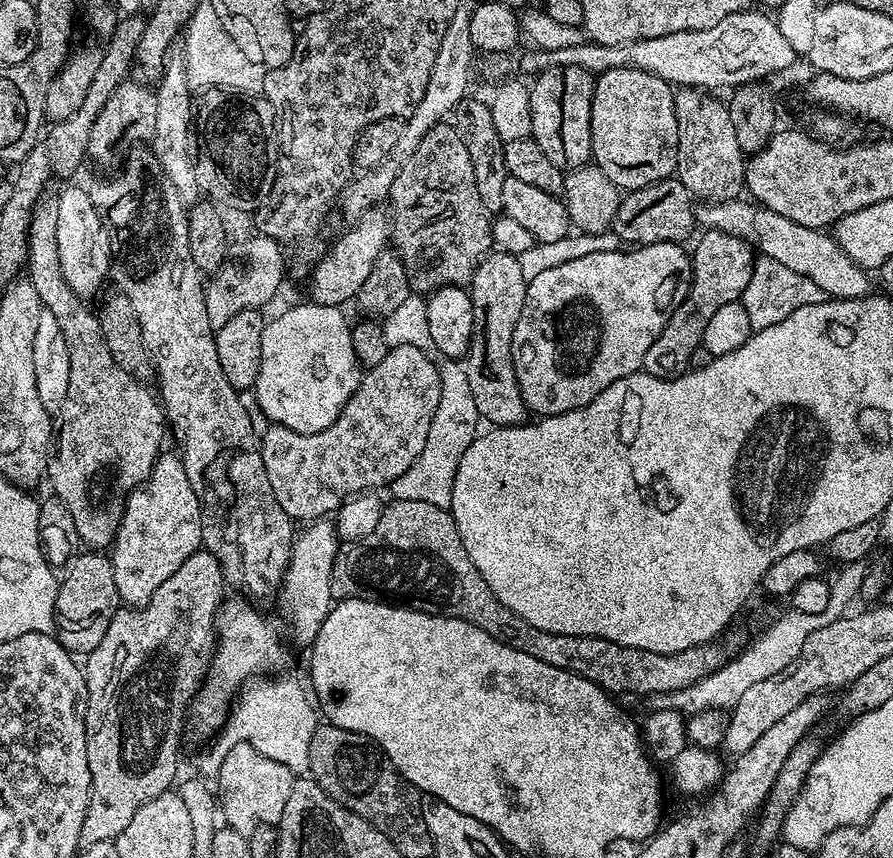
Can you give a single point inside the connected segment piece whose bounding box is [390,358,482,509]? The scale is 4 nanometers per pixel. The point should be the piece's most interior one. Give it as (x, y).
(430, 478)

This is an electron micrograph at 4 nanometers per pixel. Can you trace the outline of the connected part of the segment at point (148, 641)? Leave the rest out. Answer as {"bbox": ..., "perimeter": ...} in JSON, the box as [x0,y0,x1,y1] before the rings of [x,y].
{"bbox":[81,550,226,842],"perimeter":[[[198,550],[190,558],[186,558],[186,562],[182,562],[182,566],[178,566],[178,570],[174,570],[174,574],[170,574],[170,578],[166,578],[166,582],[162,582],[162,586],[158,586],[158,590],[154,590],[154,594],[145,604],[124,606],[117,610],[110,626],[106,626],[106,634],[102,634],[102,642],[98,642],[98,646],[94,646],[94,650],[87,653],[85,660],[88,661],[83,661],[82,667],[88,691],[84,721],[86,722],[86,758],[90,762],[90,786],[92,789],[90,790],[90,802],[86,806],[86,818],[82,821],[81,840],[91,842],[115,840],[118,834],[122,834],[122,830],[126,830],[130,818],[134,818],[134,814],[138,814],[138,810],[143,804],[150,802],[150,798],[158,798],[158,794],[169,791],[177,783],[176,767],[180,764],[180,735],[184,732],[184,724],[186,728],[186,709],[191,705],[207,675],[208,666],[212,663],[212,654],[216,643],[216,618],[226,596],[224,584],[226,585],[224,569],[221,568],[216,555],[207,550]]]}

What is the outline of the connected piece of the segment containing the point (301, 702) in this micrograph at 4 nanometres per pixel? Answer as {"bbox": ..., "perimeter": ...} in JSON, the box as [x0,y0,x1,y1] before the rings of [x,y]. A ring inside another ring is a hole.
{"bbox":[204,678,318,774],"perimeter":[[[253,678],[239,689],[234,707],[225,720],[222,731],[215,737],[216,749],[204,756],[204,764],[212,774],[219,773],[225,752],[235,744],[254,746],[258,754],[266,754],[266,758],[282,762],[282,766],[294,774],[308,772],[310,738],[314,738],[314,730],[318,727],[317,709],[309,693],[300,689],[298,681],[276,679],[280,678]]]}

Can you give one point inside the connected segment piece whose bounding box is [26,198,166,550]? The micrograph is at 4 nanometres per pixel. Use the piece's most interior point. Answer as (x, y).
(108, 420)

